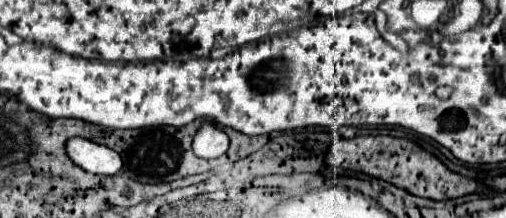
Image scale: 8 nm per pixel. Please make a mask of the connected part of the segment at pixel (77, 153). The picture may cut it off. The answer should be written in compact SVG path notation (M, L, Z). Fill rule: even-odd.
M81 137L69 139L67 155L71 157L71 161L75 165L79 165L87 173L95 173L95 175L117 175L123 165L117 151L113 151L105 145L97 145L93 141L81 139Z

